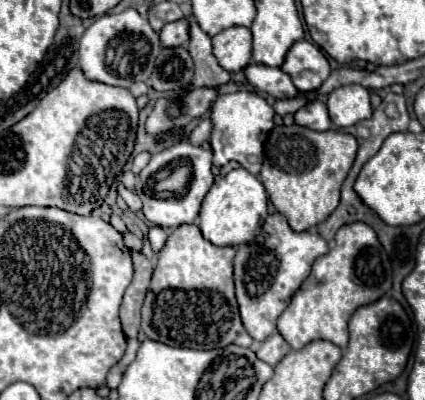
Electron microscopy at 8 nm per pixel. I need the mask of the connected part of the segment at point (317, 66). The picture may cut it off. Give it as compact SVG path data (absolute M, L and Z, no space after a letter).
M296 41L286 53L286 59L280 69L290 75L298 91L318 89L322 81L330 75L328 59L316 45L308 41Z

